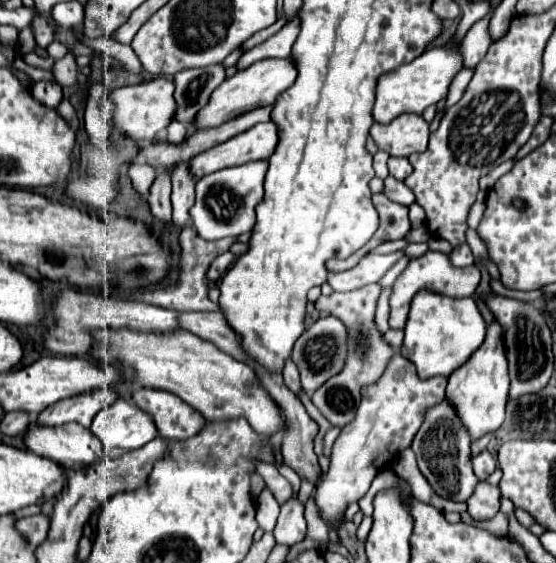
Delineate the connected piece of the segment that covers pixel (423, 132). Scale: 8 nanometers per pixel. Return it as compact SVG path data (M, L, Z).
M402 113L390 125L374 123L370 129L376 145L394 157L410 157L424 151L428 147L428 133L428 123L416 113Z

